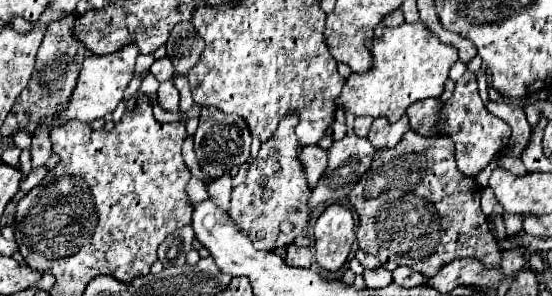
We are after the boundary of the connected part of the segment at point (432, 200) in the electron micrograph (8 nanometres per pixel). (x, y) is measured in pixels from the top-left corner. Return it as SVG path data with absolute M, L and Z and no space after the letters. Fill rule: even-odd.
M409 129L409 131L403 135L403 143L399 143L399 145L393 147L393 149L379 149L379 151L375 153L375 159L373 159L369 171L357 181L357 185L355 185L353 191L349 193L349 201L351 201L351 205L355 207L355 211L357 211L357 215L359 215L357 243L359 243L359 247L361 247L363 251L379 257L381 263L393 261L393 263L397 263L397 265L407 265L407 267L423 273L425 277L433 277L445 263L449 263L449 261L453 261L453 259L457 259L457 257L473 257L473 259L479 259L485 267L491 267L491 269L497 267L497 269L499 269L499 265L501 265L501 247L499 247L497 239L493 237L493 233L491 233L491 229L489 229L489 223L487 223L489 219L487 219L487 215L485 215L485 213L481 211L481 207L479 207L481 187L477 185L477 181L475 181L473 177L467 177L467 175L463 175L463 173L457 169L453 151L455 151L455 149L453 149L453 143L451 143L451 139L449 139L447 135L443 135L443 137L423 137L423 135L415 135L415 131ZM435 239L437 239L437 247L435 247L433 251L427 249L427 245L429 245L429 243L435 243Z

